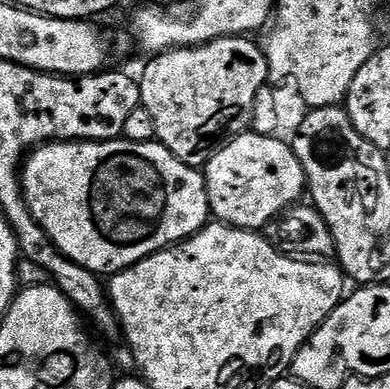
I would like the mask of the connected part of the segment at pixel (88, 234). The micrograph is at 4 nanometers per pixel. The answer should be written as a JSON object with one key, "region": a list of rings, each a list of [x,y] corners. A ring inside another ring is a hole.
{"region":[[[121,136],[111,142],[49,142],[27,155],[22,181],[24,199],[52,243],[71,262],[97,276],[111,276],[130,268],[146,256],[191,238],[210,222],[203,173],[178,160],[158,140],[128,142]]]}

